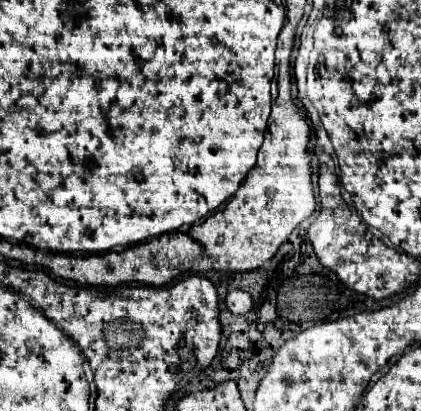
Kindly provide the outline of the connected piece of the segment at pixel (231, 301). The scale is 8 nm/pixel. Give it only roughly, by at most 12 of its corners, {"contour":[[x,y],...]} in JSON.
{"contour":[[228,290],[226,306],[232,314],[244,316],[252,298],[244,290]]}

